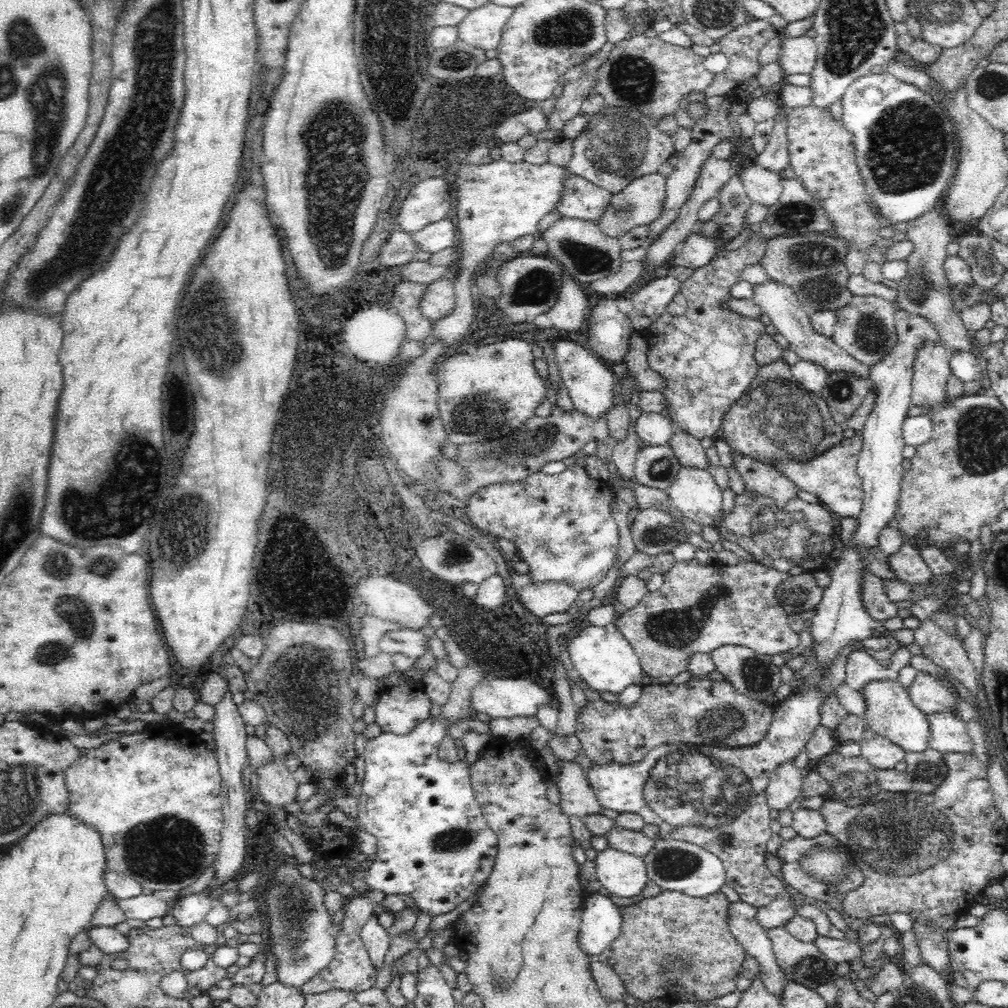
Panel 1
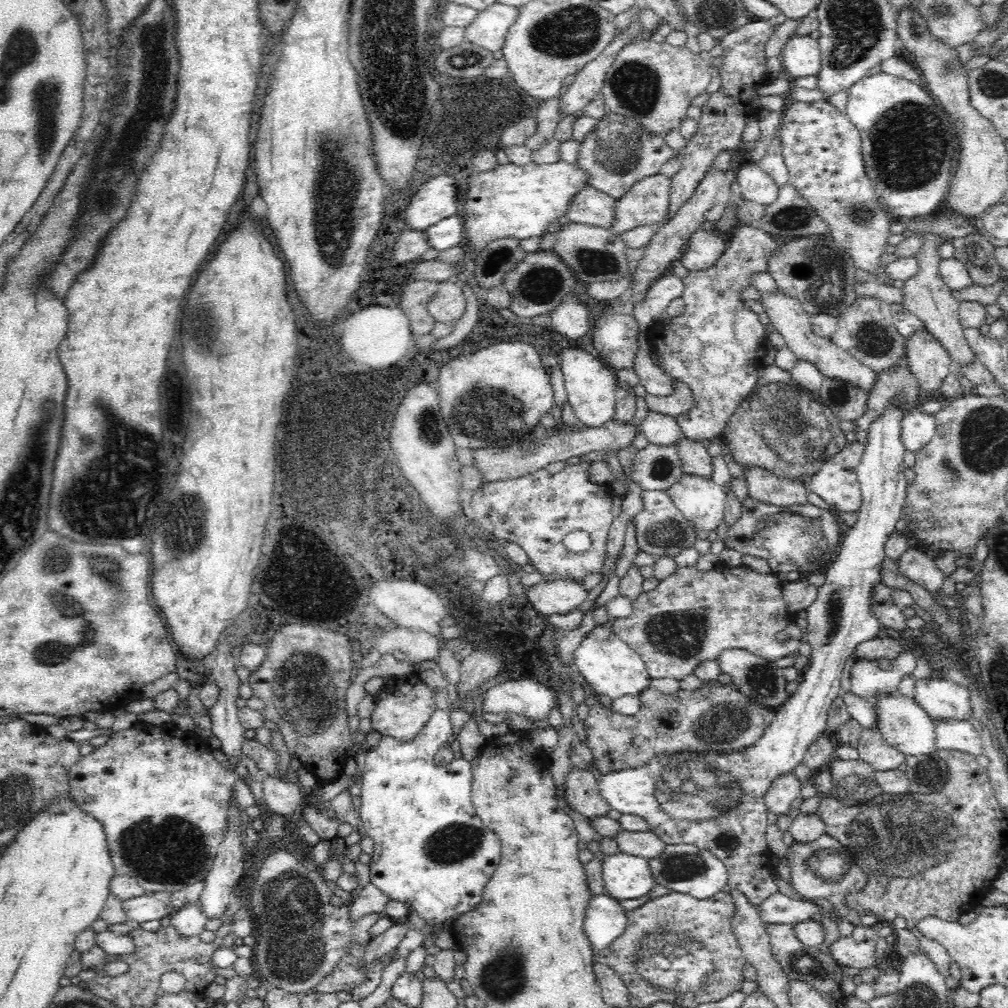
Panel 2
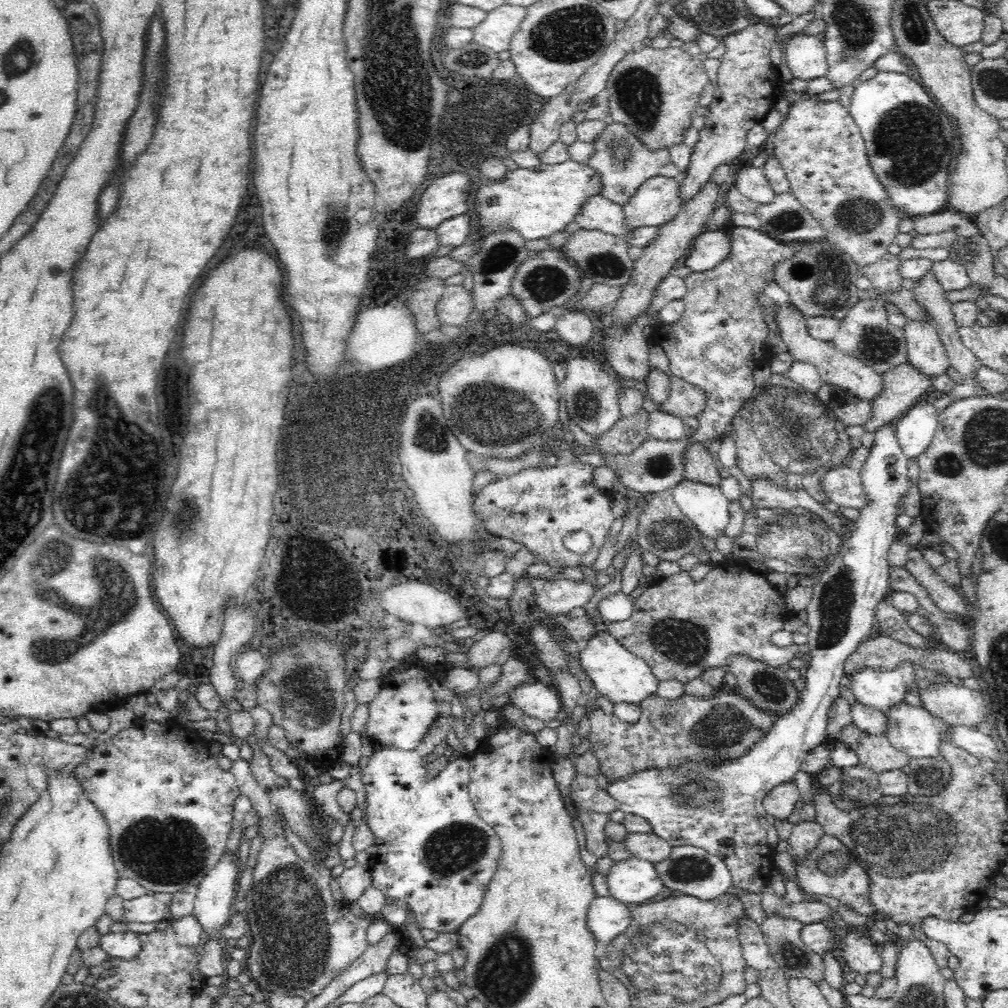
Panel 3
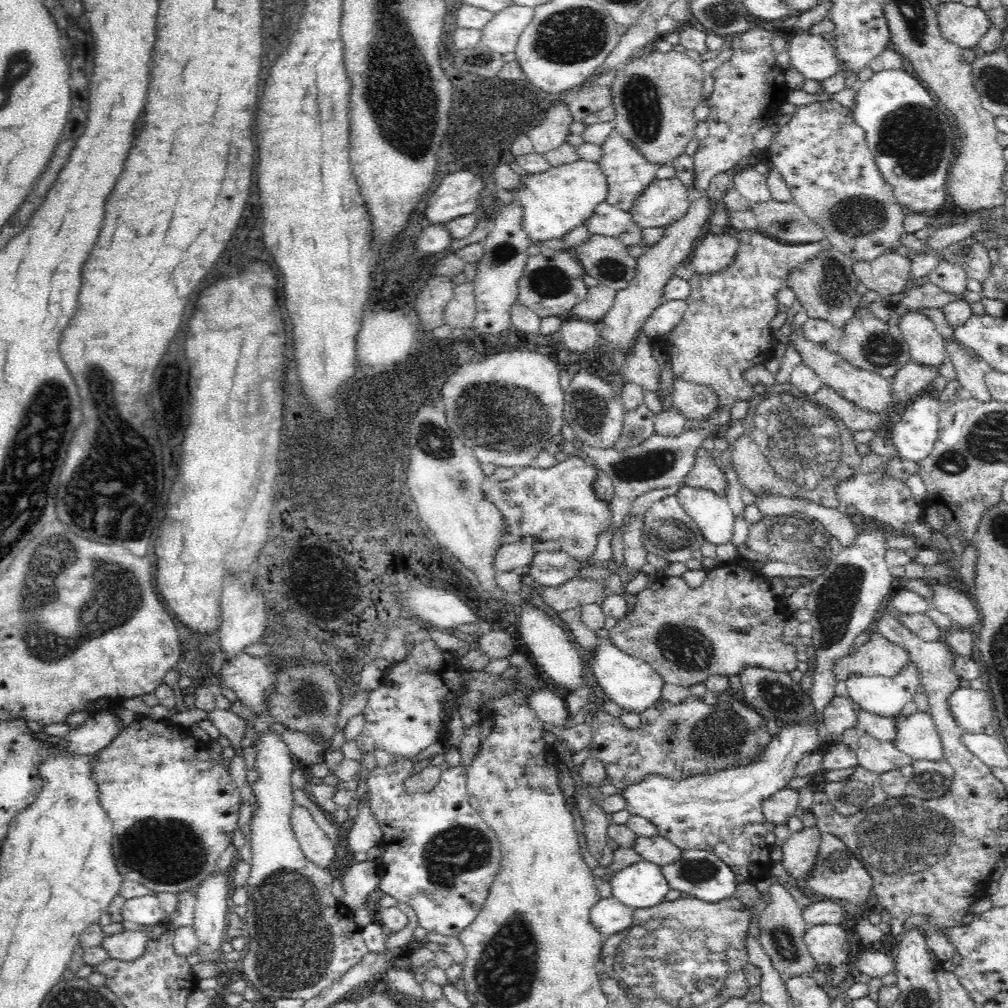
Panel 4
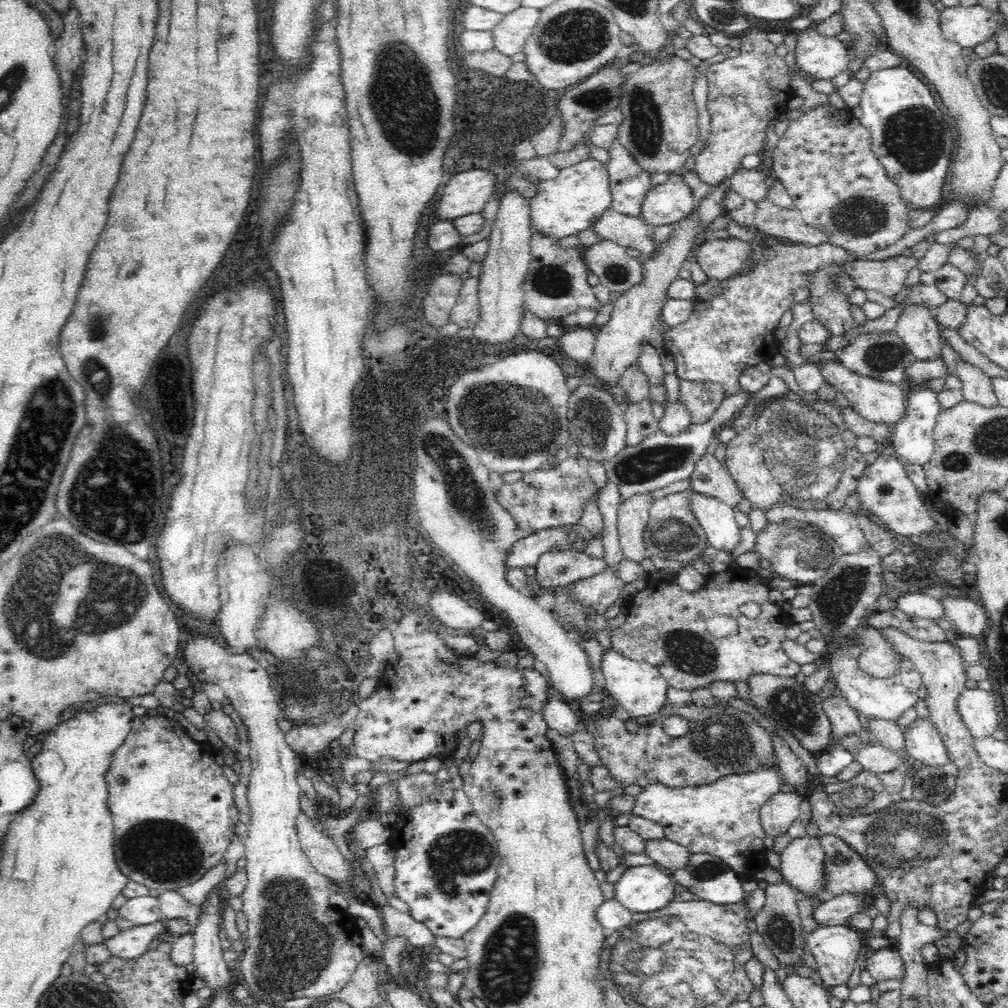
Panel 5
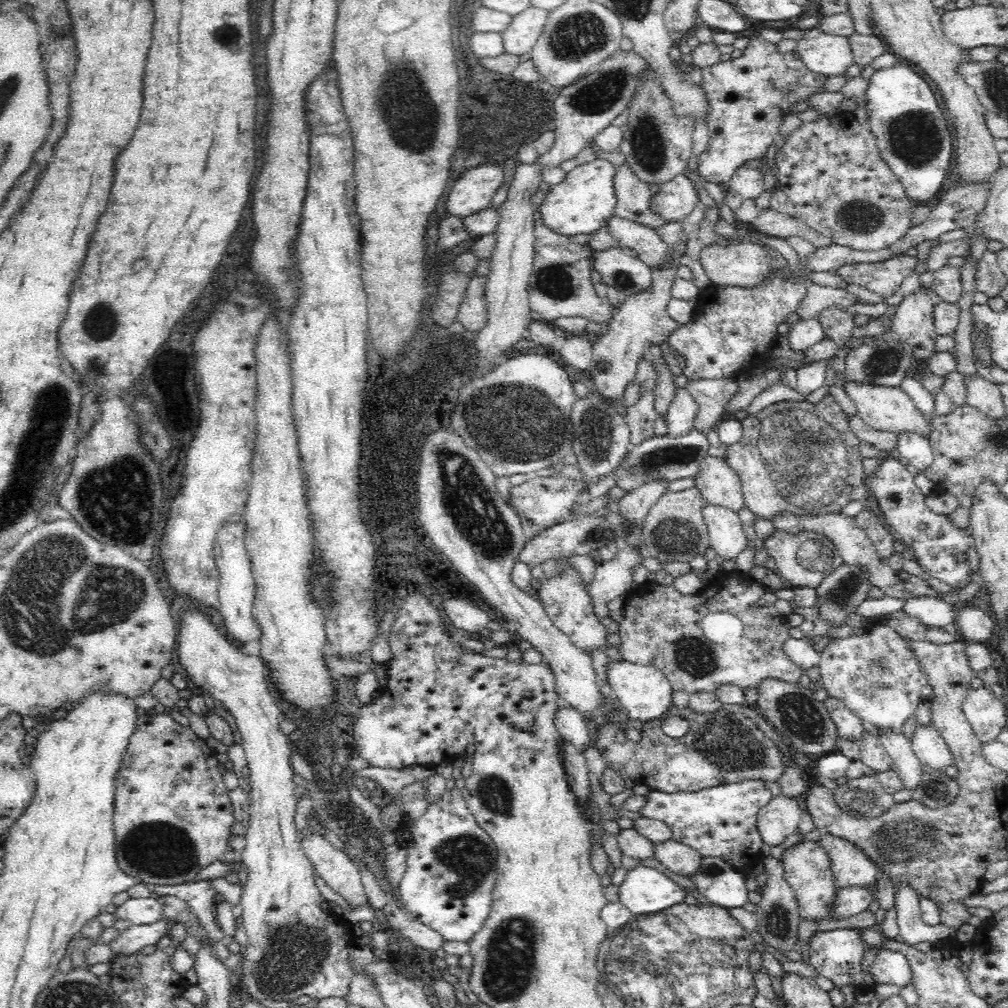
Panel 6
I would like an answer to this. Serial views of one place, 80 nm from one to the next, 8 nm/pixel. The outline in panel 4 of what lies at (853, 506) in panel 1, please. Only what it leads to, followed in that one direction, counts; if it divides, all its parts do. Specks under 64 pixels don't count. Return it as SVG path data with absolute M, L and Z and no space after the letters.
M876 454L862 456L862 464L850 480L842 482L836 487L840 502L847 506L856 506L860 518L874 518L890 524L896 530L906 528L908 522L920 522L922 520L922 508L912 498L912 492L906 482L899 480L891 470L889 458Z

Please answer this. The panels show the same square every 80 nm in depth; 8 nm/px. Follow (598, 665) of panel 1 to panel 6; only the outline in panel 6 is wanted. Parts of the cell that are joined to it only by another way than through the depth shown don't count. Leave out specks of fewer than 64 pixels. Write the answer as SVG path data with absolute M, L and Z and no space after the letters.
M626 660L612 661L607 664L607 684L612 687L616 698L626 712L630 720L641 720L642 723L652 722L654 719L663 719L666 711L673 706L672 686L665 674L656 667L642 666Z

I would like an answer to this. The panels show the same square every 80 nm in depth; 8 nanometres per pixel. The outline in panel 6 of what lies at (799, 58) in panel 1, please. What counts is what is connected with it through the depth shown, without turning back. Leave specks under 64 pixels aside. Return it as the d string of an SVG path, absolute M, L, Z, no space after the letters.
M818 27L803 32L796 51L810 72L827 78L844 75L854 64L848 37L825 33Z

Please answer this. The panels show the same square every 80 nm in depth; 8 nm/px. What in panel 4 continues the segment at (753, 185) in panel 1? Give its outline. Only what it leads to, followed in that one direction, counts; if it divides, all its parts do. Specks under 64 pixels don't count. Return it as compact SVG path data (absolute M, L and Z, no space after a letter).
M742 168L733 176L734 188L751 204L766 203L772 199L766 175L755 168Z

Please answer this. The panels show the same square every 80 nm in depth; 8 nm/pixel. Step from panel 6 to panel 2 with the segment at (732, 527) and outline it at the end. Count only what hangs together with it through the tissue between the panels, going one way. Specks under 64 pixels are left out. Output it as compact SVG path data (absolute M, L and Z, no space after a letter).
M685 473L667 492L684 518L694 527L709 534L716 531L723 521L726 492L711 478Z

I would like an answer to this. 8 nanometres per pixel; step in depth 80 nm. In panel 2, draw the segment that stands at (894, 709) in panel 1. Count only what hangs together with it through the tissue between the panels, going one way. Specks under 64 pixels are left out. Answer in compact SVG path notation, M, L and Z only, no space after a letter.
M900 691L894 695L878 698L875 703L877 714L877 730L883 739L897 748L902 754L910 756L929 755L936 750L936 724L933 718L919 705L915 699L909 698Z

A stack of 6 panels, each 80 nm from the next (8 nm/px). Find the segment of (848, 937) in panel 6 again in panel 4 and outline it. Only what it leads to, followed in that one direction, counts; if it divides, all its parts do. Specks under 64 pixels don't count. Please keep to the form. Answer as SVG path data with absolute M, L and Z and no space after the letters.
M812 925L808 926L804 934L808 951L817 964L833 966L833 976L826 975L827 984L836 986L848 976L852 964L852 944L848 932L840 925Z

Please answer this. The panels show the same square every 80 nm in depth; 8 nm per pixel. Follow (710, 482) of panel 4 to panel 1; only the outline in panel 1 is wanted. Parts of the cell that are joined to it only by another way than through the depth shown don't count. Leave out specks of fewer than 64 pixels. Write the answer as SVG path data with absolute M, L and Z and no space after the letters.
M677 430L672 434L668 446L676 454L682 467L708 470L709 462L706 450L701 446L701 440L693 438L686 432Z

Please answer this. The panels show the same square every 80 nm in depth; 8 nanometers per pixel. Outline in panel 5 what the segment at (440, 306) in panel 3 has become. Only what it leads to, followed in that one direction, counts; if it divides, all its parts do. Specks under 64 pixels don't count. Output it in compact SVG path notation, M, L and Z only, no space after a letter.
M478 277L463 280L458 300L450 313L449 322L458 324L461 329L472 329L478 322L480 316L478 283Z

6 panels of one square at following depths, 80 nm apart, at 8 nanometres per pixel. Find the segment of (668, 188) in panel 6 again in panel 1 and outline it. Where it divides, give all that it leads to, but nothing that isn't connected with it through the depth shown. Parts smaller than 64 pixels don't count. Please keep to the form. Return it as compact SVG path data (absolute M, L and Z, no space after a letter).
M660 173L640 176L627 184L624 190L611 194L610 206L606 214L596 222L600 230L610 238L620 238L632 228L653 223L661 215L666 200L666 177Z

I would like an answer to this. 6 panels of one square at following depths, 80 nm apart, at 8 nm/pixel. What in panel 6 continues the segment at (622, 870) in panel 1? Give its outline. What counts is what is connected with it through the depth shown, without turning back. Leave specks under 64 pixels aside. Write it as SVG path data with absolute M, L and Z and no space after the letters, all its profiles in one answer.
M637 865L628 871L619 887L619 902L632 915L653 915L676 904L684 904L687 893L657 869Z

